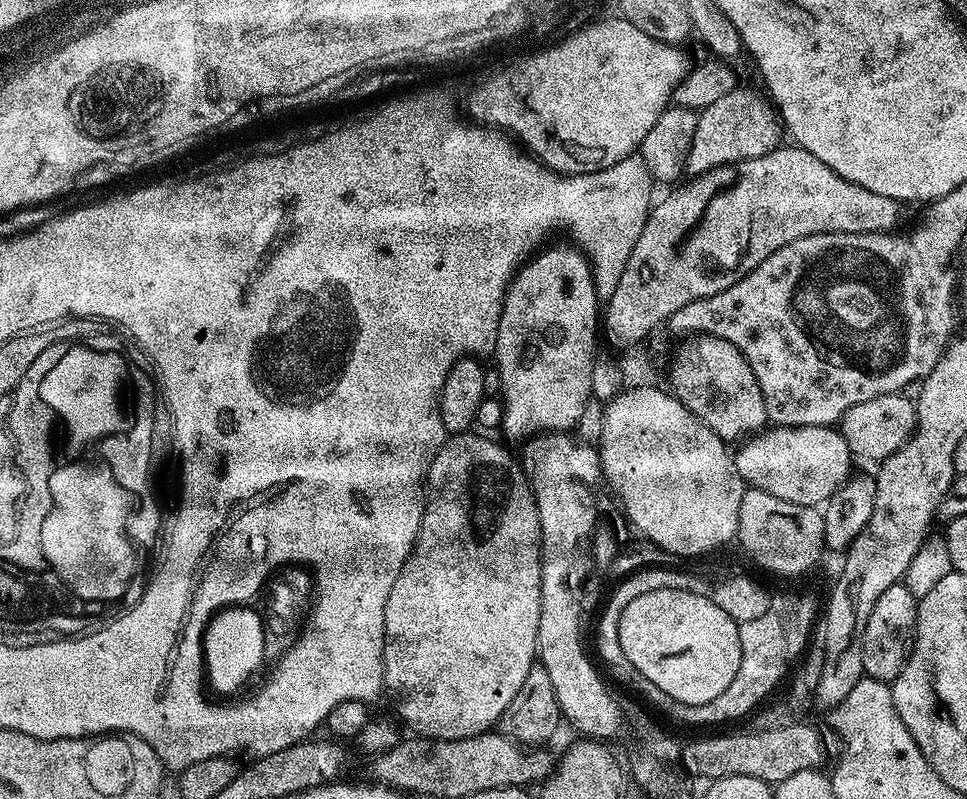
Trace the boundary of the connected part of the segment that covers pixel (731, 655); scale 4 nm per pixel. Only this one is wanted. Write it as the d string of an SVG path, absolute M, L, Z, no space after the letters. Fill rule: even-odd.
M650 590L650 594L638 594L634 602L622 610L618 622L618 638L624 659L632 672L645 676L664 696L679 704L705 704L734 682L738 666L742 666L742 642L740 625L726 614L726 610L714 606L711 595L686 590Z

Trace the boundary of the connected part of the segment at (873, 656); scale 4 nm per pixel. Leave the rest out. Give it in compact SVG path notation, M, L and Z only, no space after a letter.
M901 582L890 586L890 590L882 590L878 602L874 602L874 610L870 610L870 618L862 634L862 662L865 676L885 682L898 678L904 663L912 653L912 643L916 640L917 603L918 597L909 590L907 583Z

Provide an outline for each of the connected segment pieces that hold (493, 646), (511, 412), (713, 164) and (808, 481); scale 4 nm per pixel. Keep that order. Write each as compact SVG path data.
M469 430L449 435L444 445L434 454L430 462L426 481L426 499L424 513L418 530L416 545L406 558L398 578L390 589L390 598L386 598L386 622L384 623L384 692L392 699L396 712L413 728L416 736L427 736L429 740L457 740L470 738L495 729L500 716L514 702L514 694L522 690L526 674L530 674L536 655L538 638L538 618L540 617L540 599L542 598L542 578L540 577L540 519L538 506L528 484L523 467L503 448L495 444L487 435Z
M556 244L553 248L544 248L536 257L525 259L516 269L507 292L504 293L504 305L500 308L500 321L496 331L496 372L500 375L500 391L504 406L504 420L502 432L505 432L512 440L523 441L531 434L545 432L560 432L572 430L572 427L584 416L588 408L588 400L593 399L592 387L590 386L590 374L593 364L597 363L596 336L598 340L598 317L602 312L601 297L596 294L596 279L593 276L593 269L589 257L579 247L567 248L564 244Z
M737 90L718 98L711 106L699 109L698 126L694 130L694 142L684 163L692 174L701 174L724 164L737 164L750 158L758 158L772 151L776 138L774 126L763 102L748 92Z
M798 426L797 428L769 427L767 430L747 441L734 459L738 466L738 474L742 474L745 485L749 488L766 490L766 494L774 494L774 498L782 498L786 502L794 502L803 508L814 508L828 503L828 499L843 487L853 475L852 451L846 446L844 436L832 426Z

